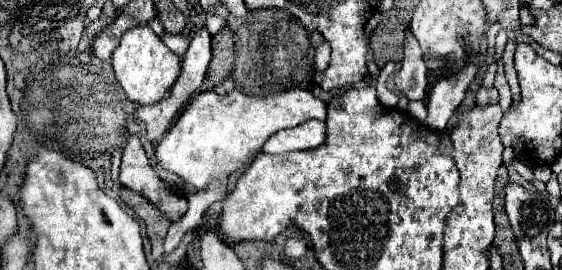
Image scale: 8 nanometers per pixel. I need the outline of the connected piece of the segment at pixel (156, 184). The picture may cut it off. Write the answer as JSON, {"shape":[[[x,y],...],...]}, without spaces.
{"shape":[[[131,136],[123,150],[119,182],[125,188],[145,196],[171,222],[179,220],[183,216],[183,212],[187,212],[187,200],[171,194],[165,188],[165,184],[159,180],[159,176],[151,168],[147,154],[137,136]]]}

